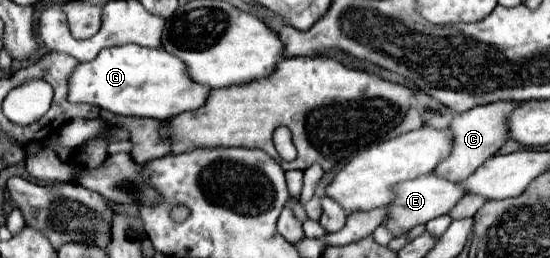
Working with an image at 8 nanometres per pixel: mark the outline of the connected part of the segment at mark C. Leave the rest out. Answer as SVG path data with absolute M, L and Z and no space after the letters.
M497 101L489 105L481 105L475 109L469 109L461 115L455 115L449 123L449 131L453 135L453 149L447 159L443 159L435 167L435 175L447 179L447 181L461 181L469 177L483 161L487 161L491 155L499 151L499 147L507 139L507 127L505 127L505 115L517 105L517 101Z

